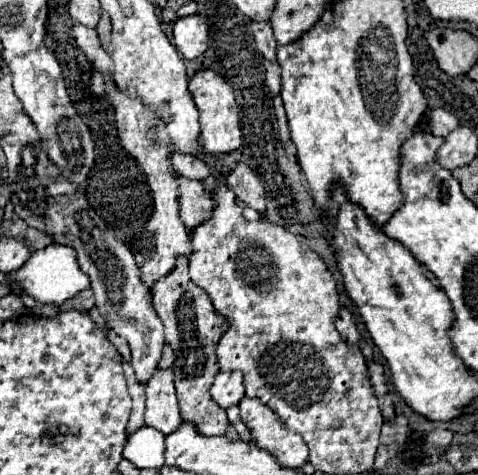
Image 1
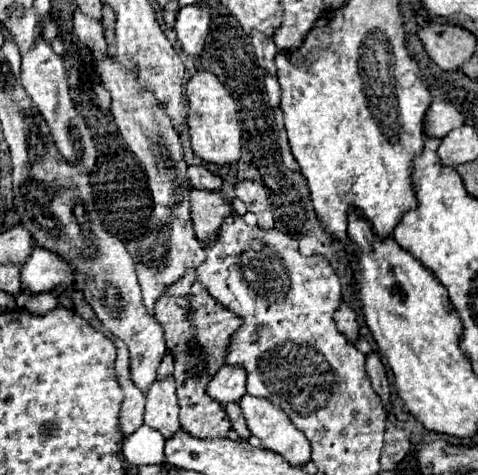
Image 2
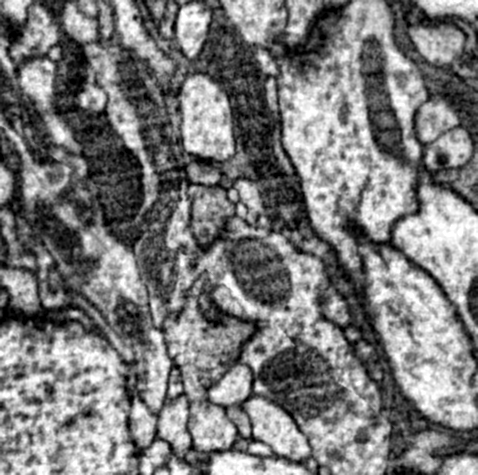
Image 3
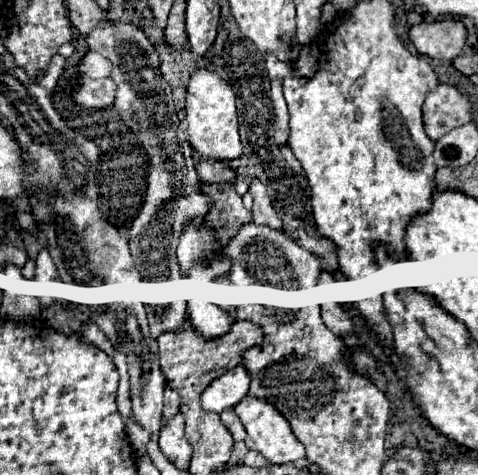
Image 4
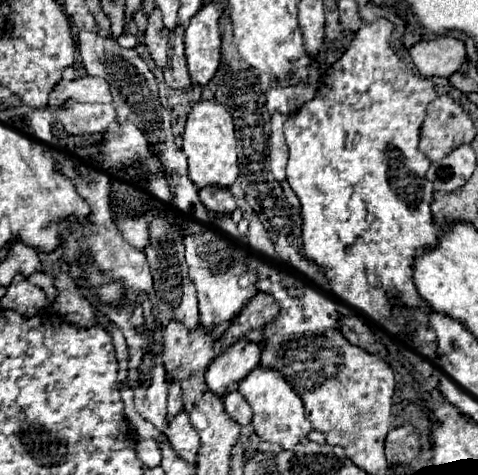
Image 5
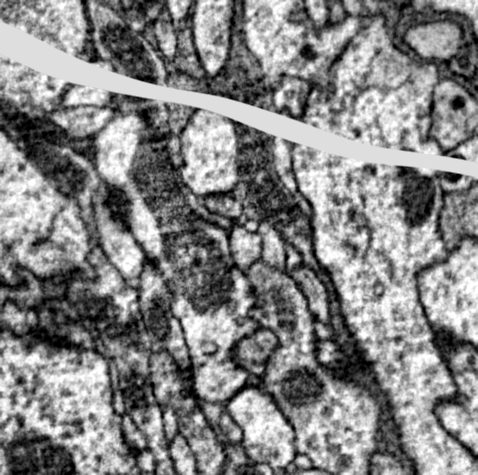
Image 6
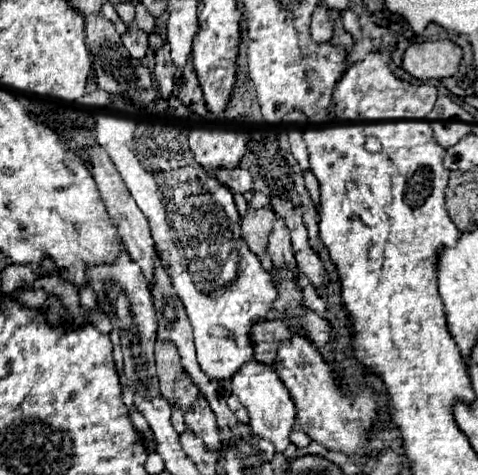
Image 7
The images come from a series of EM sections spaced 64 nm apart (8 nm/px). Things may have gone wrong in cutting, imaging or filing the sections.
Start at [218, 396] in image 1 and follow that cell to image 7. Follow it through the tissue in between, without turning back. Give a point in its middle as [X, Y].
[194, 224]

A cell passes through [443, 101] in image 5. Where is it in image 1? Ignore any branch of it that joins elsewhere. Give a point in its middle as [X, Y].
[441, 123]

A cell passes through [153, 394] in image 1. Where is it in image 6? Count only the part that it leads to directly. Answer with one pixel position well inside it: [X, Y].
[185, 462]

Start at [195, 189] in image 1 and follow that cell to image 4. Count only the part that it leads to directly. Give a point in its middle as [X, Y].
[227, 214]

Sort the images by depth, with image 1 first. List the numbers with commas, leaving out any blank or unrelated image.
1, 2, 3, 4, 5, 6, 7

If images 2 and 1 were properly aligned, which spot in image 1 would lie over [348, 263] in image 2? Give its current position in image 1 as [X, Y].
[347, 263]

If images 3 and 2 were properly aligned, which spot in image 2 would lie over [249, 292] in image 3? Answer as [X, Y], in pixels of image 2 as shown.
[258, 296]

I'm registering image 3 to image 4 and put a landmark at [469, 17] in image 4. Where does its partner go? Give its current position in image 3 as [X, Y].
[464, 20]

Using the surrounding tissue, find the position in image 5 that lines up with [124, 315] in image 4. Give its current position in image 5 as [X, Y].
[132, 299]

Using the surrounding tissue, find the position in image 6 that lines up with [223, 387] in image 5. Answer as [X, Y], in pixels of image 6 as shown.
[214, 406]

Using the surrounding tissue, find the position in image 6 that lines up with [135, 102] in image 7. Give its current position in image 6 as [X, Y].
[139, 73]

